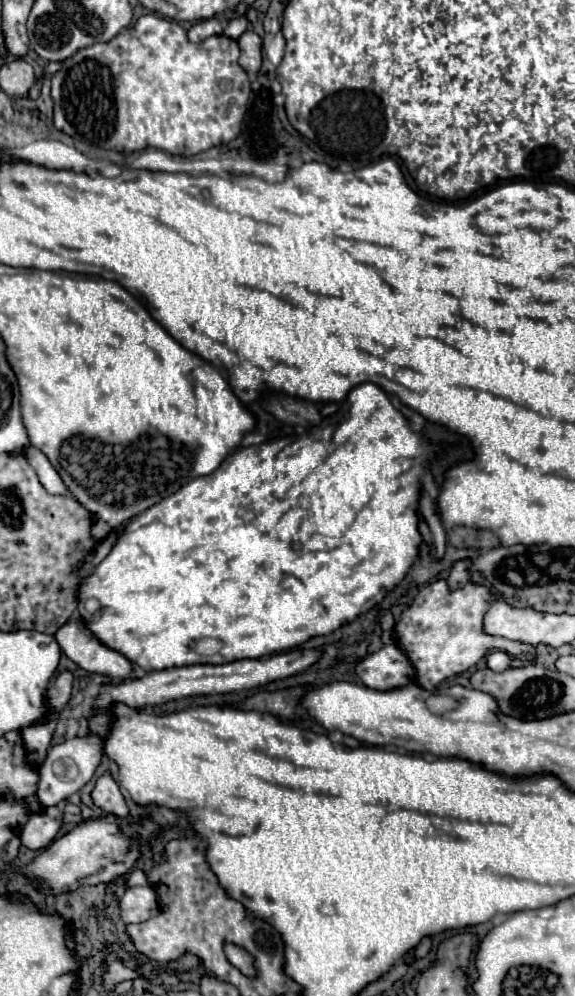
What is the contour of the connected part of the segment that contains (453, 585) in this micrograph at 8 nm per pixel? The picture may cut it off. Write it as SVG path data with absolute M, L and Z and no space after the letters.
M457 562L449 574L449 590L459 590L469 582L471 574L469 574L469 562Z

